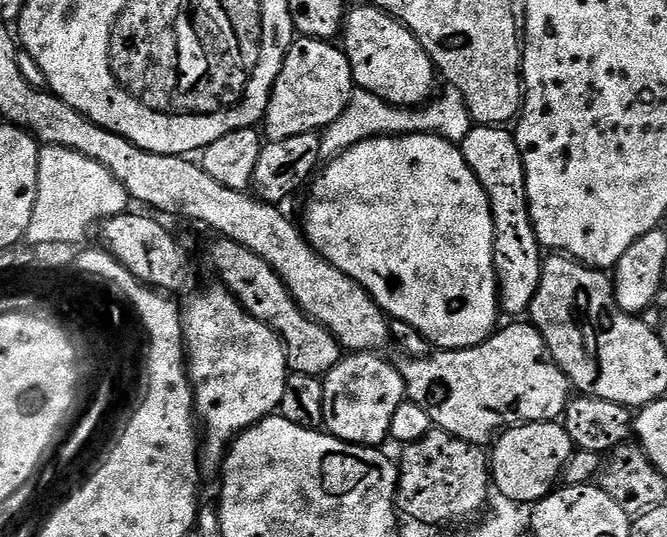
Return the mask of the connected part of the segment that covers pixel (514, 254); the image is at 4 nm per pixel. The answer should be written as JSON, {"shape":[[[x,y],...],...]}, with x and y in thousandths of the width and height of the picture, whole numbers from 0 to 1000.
{"shape":[[[709,235],[687,268],[705,317],[717,331],[735,376],[741,413],[741,503],[747,566],[762,592],[780,592],[793,579],[810,531],[813,464],[801,436],[789,369],[789,328],[772,251],[756,235]]]}

